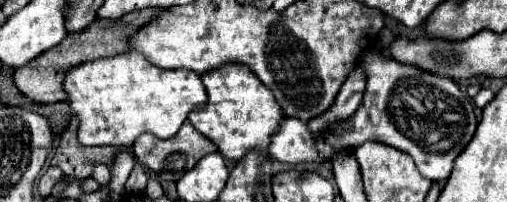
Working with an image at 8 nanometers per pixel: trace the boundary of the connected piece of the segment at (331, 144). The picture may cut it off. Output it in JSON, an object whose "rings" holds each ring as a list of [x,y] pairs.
{"rings":[[[377,49],[367,51],[367,61],[359,61],[359,63],[361,63],[361,69],[365,73],[363,101],[361,101],[359,109],[347,119],[349,127],[343,133],[325,133],[325,135],[319,135],[315,139],[317,153],[323,159],[331,159],[337,151],[357,149],[365,141],[377,141],[377,143],[385,143],[385,145],[391,145],[395,149],[401,149],[401,151],[409,153],[413,157],[419,173],[425,179],[439,181],[439,183],[447,181],[447,177],[453,169],[453,161],[467,147],[467,143],[471,141],[471,137],[477,129],[477,117],[475,117],[473,103],[461,93],[459,85],[453,79],[437,77],[433,73],[415,69],[413,65],[399,63],[393,57],[383,55]]]}

